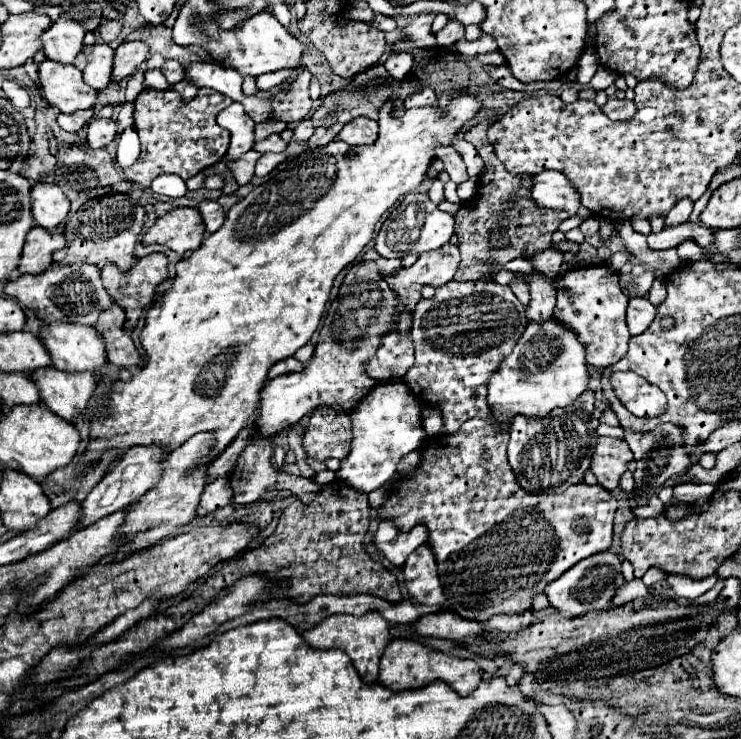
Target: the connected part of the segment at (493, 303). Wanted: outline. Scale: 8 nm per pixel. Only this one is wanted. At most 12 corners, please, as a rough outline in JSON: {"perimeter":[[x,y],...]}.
{"perimeter":[[441,286],[403,382],[443,432],[493,420],[487,378],[527,328],[509,286]]}

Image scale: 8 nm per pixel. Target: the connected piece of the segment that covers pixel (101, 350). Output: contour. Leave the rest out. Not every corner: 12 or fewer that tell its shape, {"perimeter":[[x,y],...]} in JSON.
{"perimeter":[[43,324],[39,338],[63,372],[107,368],[93,326]]}

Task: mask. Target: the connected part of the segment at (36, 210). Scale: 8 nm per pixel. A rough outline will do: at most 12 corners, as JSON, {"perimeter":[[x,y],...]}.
{"perimeter":[[57,184],[31,188],[31,212],[41,228],[53,230],[69,214]]}

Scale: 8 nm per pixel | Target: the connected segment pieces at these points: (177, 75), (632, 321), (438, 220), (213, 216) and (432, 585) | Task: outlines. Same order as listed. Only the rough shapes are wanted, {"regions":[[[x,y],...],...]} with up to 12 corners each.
{"regions":[[[167,60],[161,70],[171,84],[185,80],[185,66]],[[631,298],[627,326],[631,336],[651,326],[657,308],[647,298]],[[407,194],[383,222],[381,258],[447,244],[453,216],[427,194]],[[203,200],[199,212],[207,232],[217,232],[225,212],[217,202]],[[427,544],[403,564],[409,594],[419,604],[445,602]]]}

